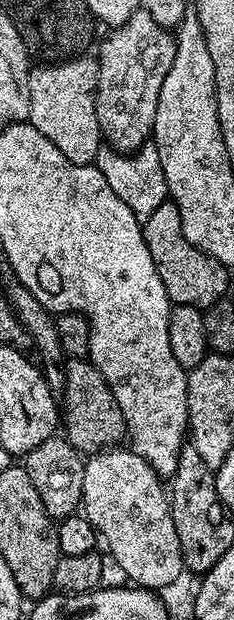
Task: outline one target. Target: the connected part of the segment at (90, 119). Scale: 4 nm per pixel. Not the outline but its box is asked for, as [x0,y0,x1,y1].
[30,61,104,165]

